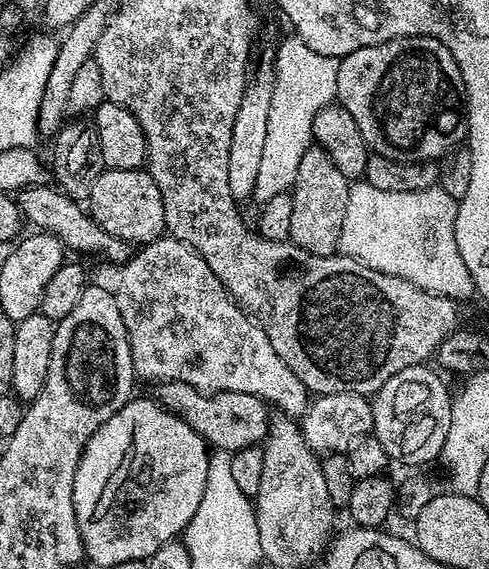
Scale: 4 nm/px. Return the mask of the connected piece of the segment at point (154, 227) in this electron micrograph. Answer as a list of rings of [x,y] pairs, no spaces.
[[[146,168],[103,170],[96,184],[92,184],[88,212],[96,220],[96,224],[100,224],[100,228],[131,244],[155,242],[166,234],[164,200],[160,196],[160,188],[156,188],[156,180],[152,180],[150,171]]]

